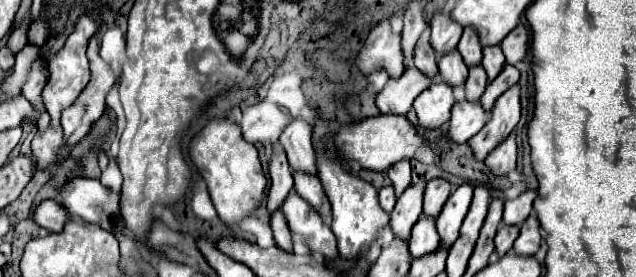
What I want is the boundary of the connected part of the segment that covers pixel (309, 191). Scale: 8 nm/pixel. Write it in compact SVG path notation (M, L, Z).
M293 172L293 178L295 178L295 192L307 204L311 204L319 214L325 214L325 212L321 212L321 208L327 202L327 198L325 198L321 180L317 176L307 176L305 172Z

